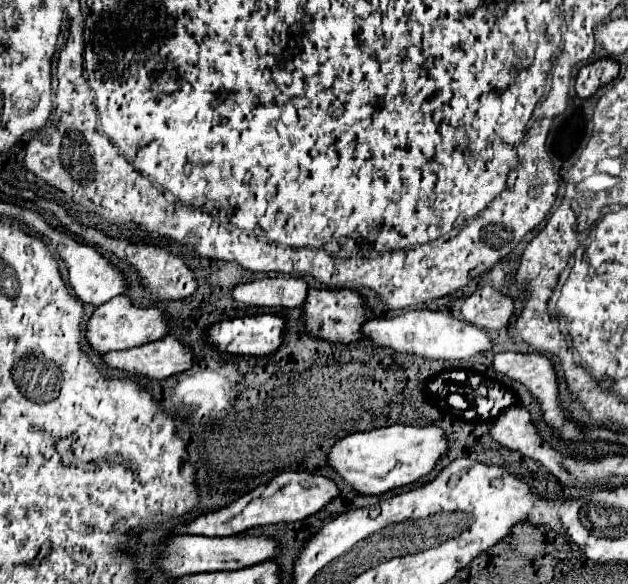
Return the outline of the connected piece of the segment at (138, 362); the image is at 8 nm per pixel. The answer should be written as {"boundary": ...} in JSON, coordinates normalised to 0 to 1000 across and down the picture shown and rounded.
{"boundary":[[[261,575],[258,582],[236,586],[220,596],[172,603],[162,610],[162,616],[178,630],[258,651],[274,640],[299,634],[312,610],[306,596],[290,589],[290,582],[277,575]]]}

